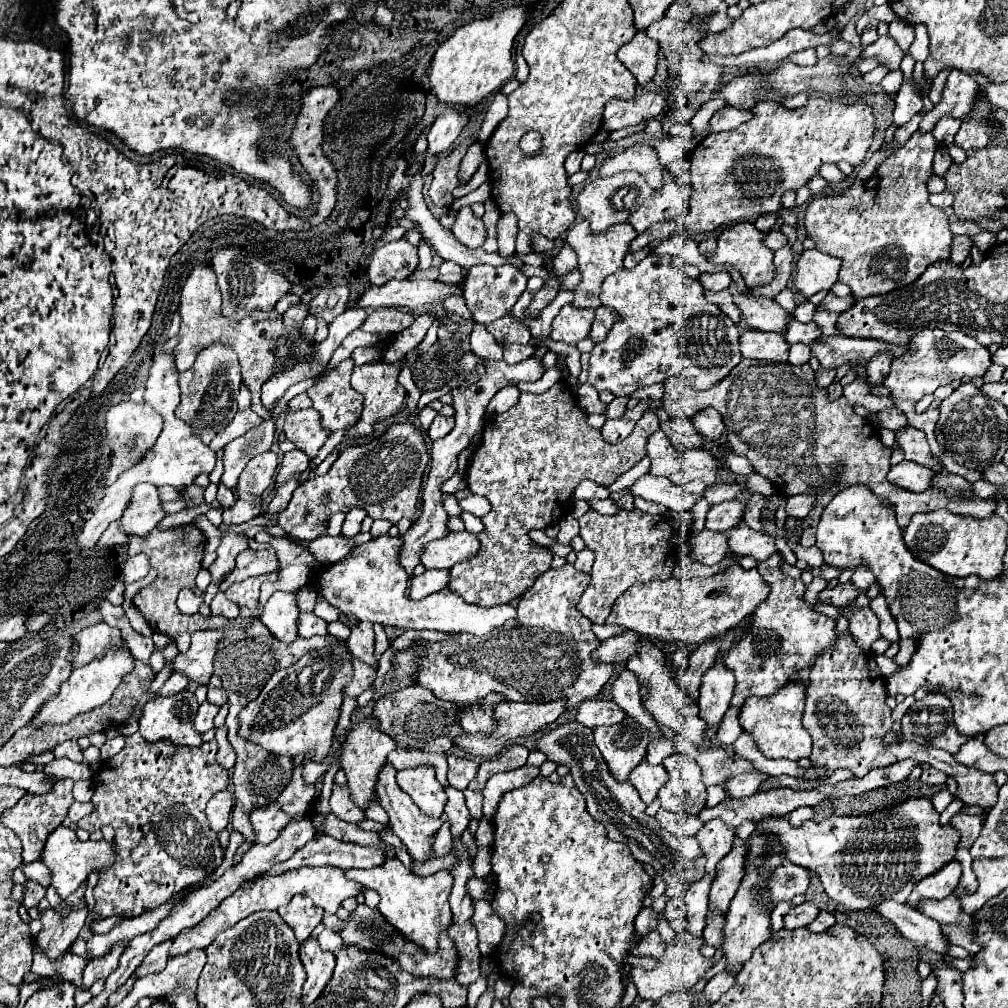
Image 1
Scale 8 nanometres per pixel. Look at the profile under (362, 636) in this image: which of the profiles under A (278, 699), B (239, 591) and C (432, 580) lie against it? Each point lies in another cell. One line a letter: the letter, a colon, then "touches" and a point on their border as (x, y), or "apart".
A: touches (350, 648)
B: apart
C: apart

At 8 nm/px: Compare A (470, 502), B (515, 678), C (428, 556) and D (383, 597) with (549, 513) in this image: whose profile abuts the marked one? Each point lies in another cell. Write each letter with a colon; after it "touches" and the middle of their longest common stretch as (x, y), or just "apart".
A: touches (487, 500)
B: touches (533, 583)
C: touches (469, 555)
D: touches (473, 603)

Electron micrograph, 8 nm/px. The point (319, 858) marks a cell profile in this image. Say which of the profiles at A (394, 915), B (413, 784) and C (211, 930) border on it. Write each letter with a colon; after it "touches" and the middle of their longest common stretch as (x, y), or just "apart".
A: touches (367, 868)
B: apart
C: touches (307, 866)

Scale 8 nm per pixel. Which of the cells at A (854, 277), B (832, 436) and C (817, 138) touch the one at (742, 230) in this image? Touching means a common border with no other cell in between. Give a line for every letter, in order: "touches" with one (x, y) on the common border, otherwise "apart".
A: apart
B: apart
C: touches (740, 221)

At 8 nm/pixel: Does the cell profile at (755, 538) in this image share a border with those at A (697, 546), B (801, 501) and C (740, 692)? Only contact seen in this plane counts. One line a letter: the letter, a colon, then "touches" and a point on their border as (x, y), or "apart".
A: touches (727, 542)
B: apart
C: touches (768, 556)

